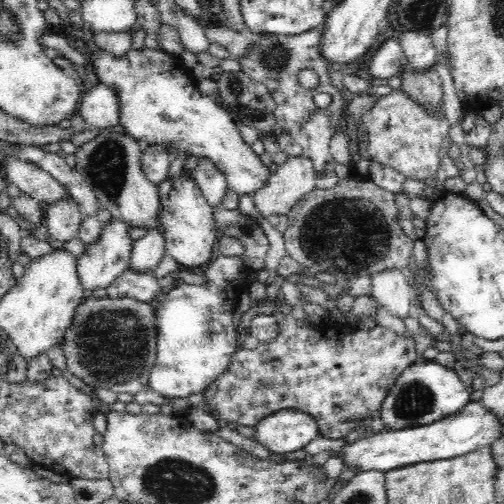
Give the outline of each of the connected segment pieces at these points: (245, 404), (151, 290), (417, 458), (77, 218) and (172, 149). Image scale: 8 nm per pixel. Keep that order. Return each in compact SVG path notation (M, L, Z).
M288 315L284 320L278 322L278 334L273 340L266 343L258 344L257 348L242 347L237 349L232 353L228 370L226 369L220 376L216 377L205 389L204 392L200 394L197 400L201 400L208 406L208 414L213 416L215 420L224 420L224 422L234 422L238 426L256 426L262 419L266 418L268 415L282 410L295 410L296 412L304 412L313 418L313 422L317 426L318 436L326 438L326 440L340 440L344 438L348 432L358 428L358 424L362 420L370 419L372 414L377 414L382 406L382 402L388 391L392 388L394 382L396 382L396 377L400 376L401 372L404 372L405 368L408 368L412 363L415 363L417 359L417 354L415 350L415 344L404 339L390 330L386 330L380 326L372 328L372 330L356 330L356 332L348 332L348 334L336 334L336 336L328 336L326 334L320 334L320 330L316 330L314 326L306 326L304 320L296 318L293 315Z
M127 270L108 288L106 295L112 300L131 298L138 302L148 302L154 298L160 290L159 282L154 273L136 274Z
M470 401L458 414L452 414L438 420L434 424L403 428L400 430L384 428L379 433L360 438L344 444L340 450L330 450L332 458L340 458L346 468L352 468L354 472L364 473L376 470L384 475L393 470L400 470L406 466L414 466L422 462L433 460L446 460L448 457L460 456L469 453L480 445L492 444L502 436L502 424L495 416L483 408L479 401Z
M74 200L60 202L58 205L49 207L47 212L46 226L52 240L65 243L77 237L83 217Z
M86 44L86 52L90 58L90 71L98 78L98 82L111 88L117 95L120 107L119 129L129 138L140 143L143 149L161 148L170 155L196 156L202 160L210 160L225 176L228 186L236 195L253 195L256 190L263 188L270 176L267 165L263 164L260 156L252 152L240 135L240 131L230 116L231 114L220 103L217 97L208 96L198 89L199 78L194 77L192 70L184 65L180 56L173 55L163 49L142 48L128 49L123 55L116 55L112 51L100 49L98 45Z

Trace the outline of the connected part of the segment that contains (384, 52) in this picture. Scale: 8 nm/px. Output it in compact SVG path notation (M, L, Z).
M399 36L387 39L374 52L366 74L377 79L389 79L400 72L400 56L403 55Z

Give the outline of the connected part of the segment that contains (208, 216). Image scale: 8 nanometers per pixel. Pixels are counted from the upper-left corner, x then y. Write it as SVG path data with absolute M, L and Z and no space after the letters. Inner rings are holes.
M167 177L158 186L160 195L162 232L164 234L165 249L172 259L177 261L181 269L192 271L194 268L208 264L213 258L213 246L216 242L216 232L213 209L208 205L194 179L184 177Z

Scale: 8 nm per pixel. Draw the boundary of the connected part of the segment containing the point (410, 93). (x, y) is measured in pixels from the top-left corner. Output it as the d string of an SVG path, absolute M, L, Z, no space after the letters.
M434 68L426 72L402 71L401 80L400 89L416 104L421 104L428 116L432 118L440 116L440 110L443 110L444 93L442 80Z

